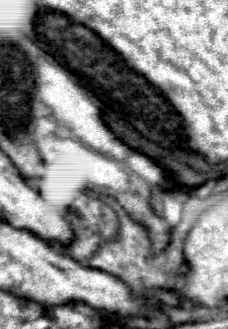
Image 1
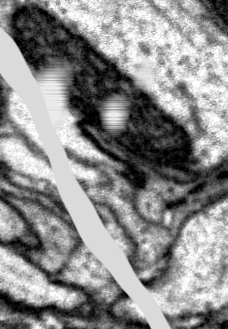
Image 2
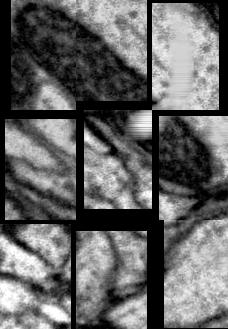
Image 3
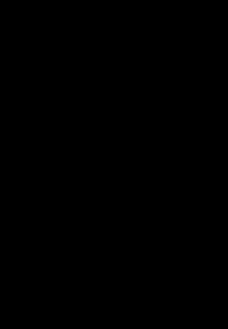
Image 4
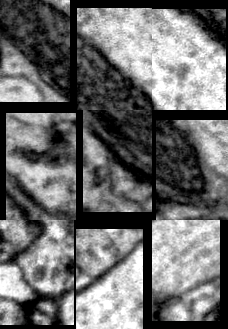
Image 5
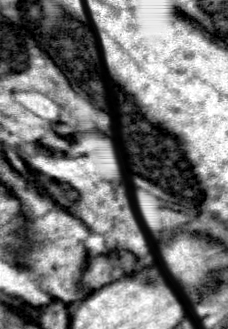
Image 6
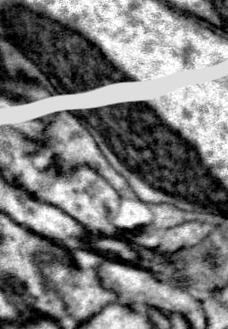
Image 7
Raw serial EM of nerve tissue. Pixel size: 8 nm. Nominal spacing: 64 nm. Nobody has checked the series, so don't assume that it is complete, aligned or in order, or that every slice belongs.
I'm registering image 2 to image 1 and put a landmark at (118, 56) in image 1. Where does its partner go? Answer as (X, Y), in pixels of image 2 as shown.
(101, 63)

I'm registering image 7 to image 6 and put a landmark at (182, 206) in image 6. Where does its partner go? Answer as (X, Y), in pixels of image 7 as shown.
(208, 210)

